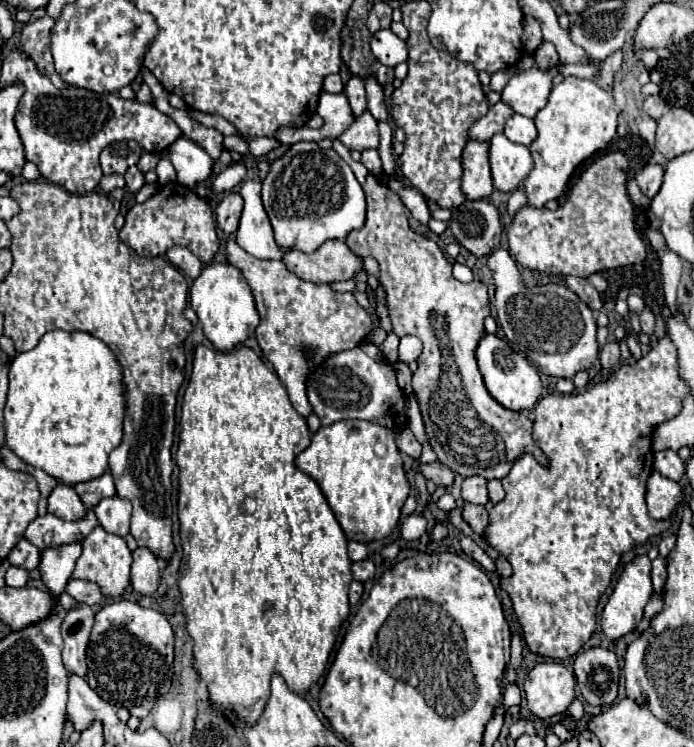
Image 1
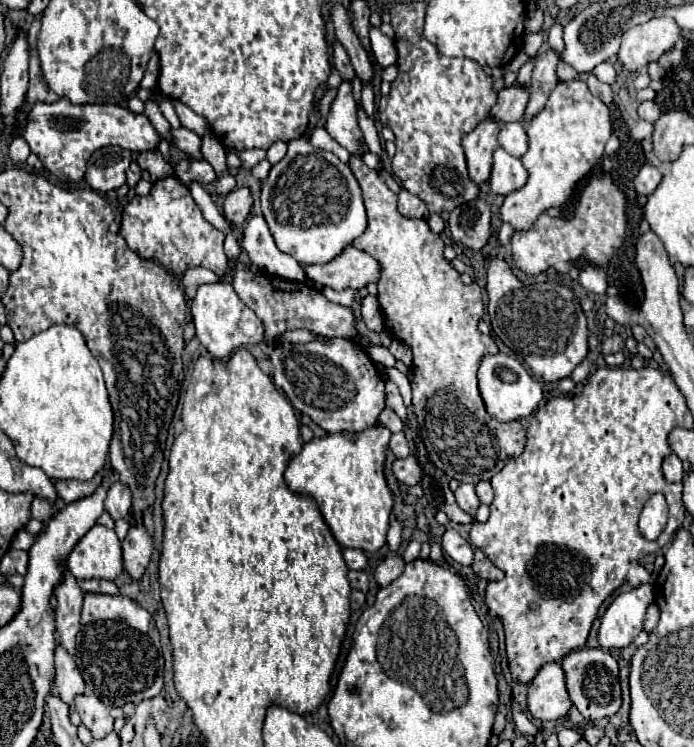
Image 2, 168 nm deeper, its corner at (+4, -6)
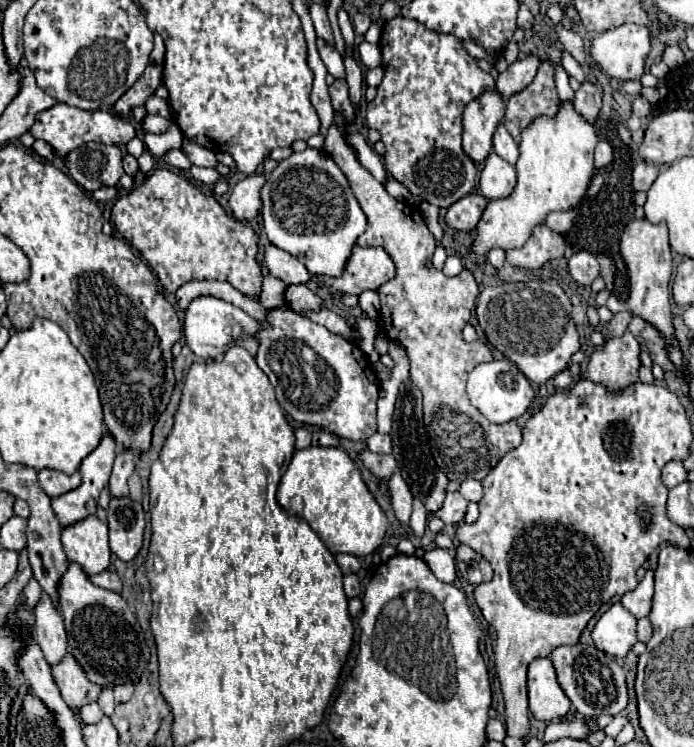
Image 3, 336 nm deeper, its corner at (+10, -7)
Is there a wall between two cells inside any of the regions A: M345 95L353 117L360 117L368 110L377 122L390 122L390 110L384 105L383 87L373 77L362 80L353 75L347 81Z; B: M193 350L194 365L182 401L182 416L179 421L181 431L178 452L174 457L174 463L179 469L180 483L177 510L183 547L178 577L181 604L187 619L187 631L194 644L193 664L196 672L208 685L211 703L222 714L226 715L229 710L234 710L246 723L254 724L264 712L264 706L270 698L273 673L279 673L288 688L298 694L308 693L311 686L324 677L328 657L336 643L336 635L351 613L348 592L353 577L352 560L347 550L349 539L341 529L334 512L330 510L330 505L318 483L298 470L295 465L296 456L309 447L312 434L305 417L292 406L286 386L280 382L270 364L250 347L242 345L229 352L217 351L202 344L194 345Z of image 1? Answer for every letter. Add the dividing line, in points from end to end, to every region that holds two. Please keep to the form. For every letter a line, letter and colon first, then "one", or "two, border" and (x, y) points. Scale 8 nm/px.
A: two, border (365, 80), (364, 89), (367, 109)
B: one

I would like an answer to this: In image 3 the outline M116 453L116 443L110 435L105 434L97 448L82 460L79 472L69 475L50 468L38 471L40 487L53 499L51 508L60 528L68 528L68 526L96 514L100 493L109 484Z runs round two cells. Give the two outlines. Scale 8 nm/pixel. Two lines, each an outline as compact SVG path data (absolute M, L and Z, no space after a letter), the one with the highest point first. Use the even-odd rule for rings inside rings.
M105 434L97 448L88 454L88 456L82 460L82 464L80 464L79 471L82 474L82 484L80 484L78 488L70 490L70 492L66 492L66 494L62 494L62 496L51 500L51 508L52 511L54 511L60 528L68 528L68 526L72 526L76 524L76 522L80 522L80 520L96 514L97 508L99 507L98 501L100 493L109 484L116 453L116 443L114 443L110 435Z
M45 468L45 470L38 471L38 480L42 490L53 499L78 488L82 484L82 474L79 471L69 475Z

